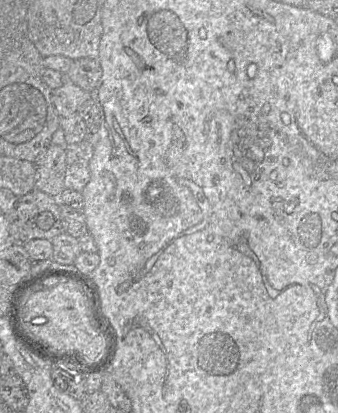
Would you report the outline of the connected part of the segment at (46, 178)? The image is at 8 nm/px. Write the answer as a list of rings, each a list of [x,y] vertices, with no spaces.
[[[50,144],[35,164],[35,188],[59,197],[65,189],[66,146]]]

